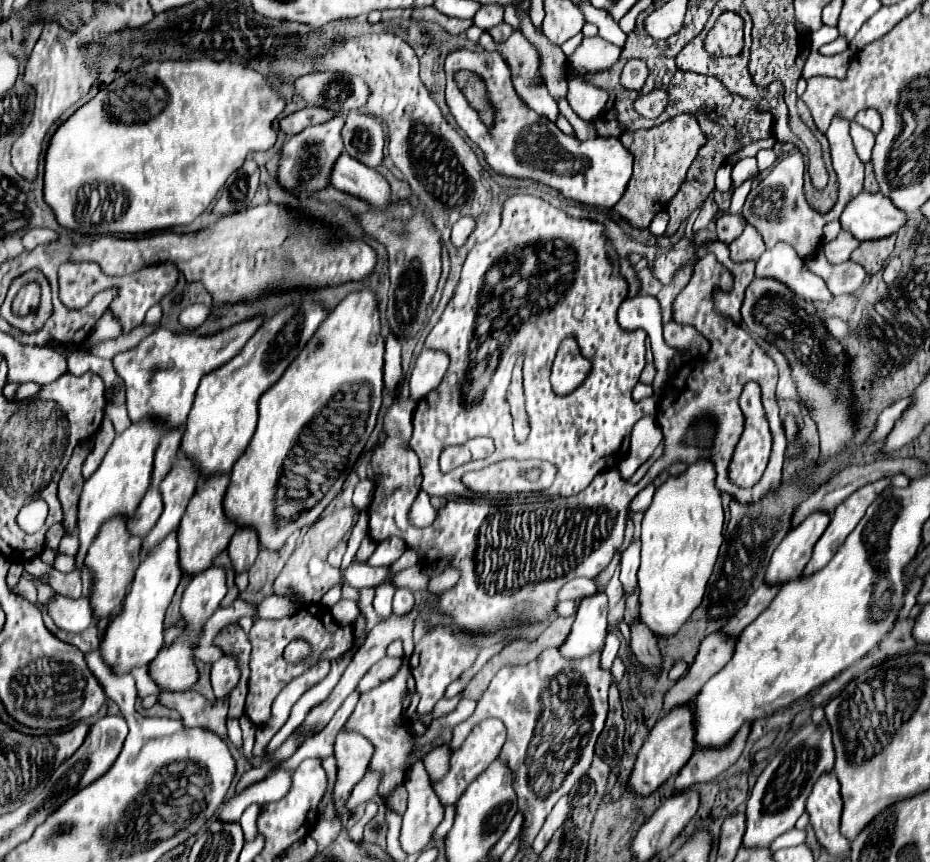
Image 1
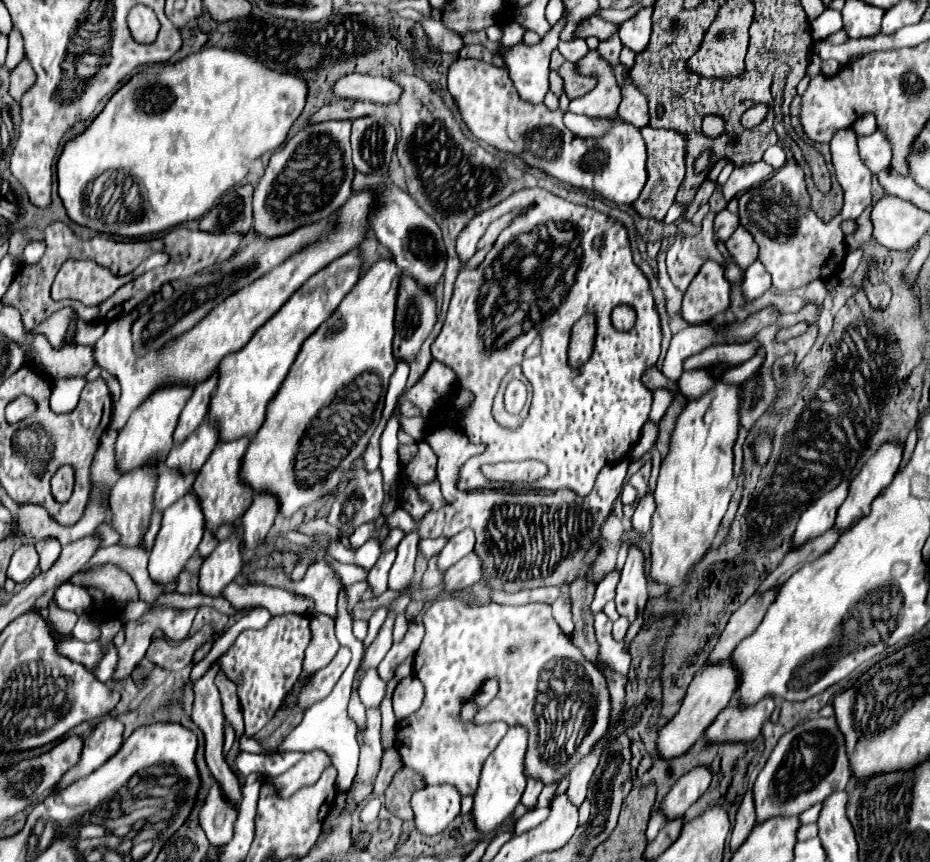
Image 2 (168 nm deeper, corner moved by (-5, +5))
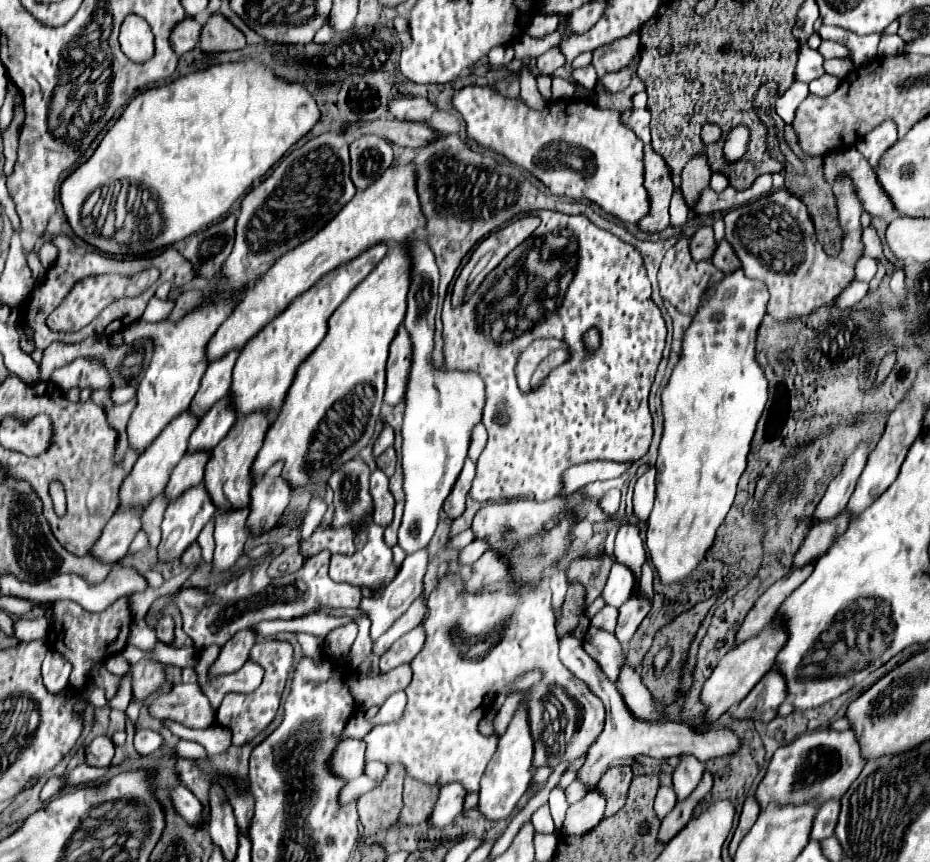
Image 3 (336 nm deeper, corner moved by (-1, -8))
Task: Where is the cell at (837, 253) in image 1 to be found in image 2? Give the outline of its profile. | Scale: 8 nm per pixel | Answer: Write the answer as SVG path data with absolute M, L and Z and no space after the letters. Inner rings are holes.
M870 207L856 219L856 231L850 237L846 237L848 249L860 249L860 247L866 245L866 241L870 241L870 237L872 237L872 223L870 223L868 213L870 213Z

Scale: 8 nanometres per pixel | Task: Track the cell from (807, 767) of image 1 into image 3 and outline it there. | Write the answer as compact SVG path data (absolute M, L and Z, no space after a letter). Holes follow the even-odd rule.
M816 730L802 734L788 746L776 750L770 760L768 772L756 790L760 808L766 808L770 802L776 804L800 804L814 802L822 806L830 798L842 798L852 782L858 778L860 770L866 766L866 758L860 754L858 738L852 730Z

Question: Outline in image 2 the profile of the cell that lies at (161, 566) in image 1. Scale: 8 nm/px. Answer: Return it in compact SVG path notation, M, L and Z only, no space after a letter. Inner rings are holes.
M186 493L180 501L176 501L172 507L168 507L164 511L162 517L162 527L158 531L156 543L150 551L150 561L148 561L148 573L150 579L158 585L170 585L178 579L178 575L184 571L186 561L194 555L196 547L202 541L202 533L204 533L204 515L200 509L200 503L196 499L196 495Z

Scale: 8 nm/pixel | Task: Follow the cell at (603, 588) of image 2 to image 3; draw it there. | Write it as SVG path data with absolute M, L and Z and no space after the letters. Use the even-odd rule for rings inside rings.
M614 562L606 588L602 592L606 604L620 608L630 598L634 584L636 584L636 578L634 578L632 570L628 570L628 566L622 566L620 562Z

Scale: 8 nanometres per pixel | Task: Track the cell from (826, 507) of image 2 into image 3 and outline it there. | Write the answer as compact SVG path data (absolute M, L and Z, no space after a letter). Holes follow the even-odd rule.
M868 444L856 446L852 456L848 456L848 460L844 462L842 472L830 482L824 498L820 500L820 504L814 512L814 522L820 522L824 518L832 518L842 508L846 508L846 504L856 488L856 482L866 466L866 460L868 460Z

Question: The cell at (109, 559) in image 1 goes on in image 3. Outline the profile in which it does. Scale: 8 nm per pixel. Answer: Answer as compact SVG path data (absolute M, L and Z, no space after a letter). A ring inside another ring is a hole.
M184 410L162 430L162 434L148 446L148 450L142 452L142 456L138 458L138 462L134 464L134 468L130 470L130 474L126 476L126 480L120 488L122 506L132 506L132 504L146 506L156 494L160 494L166 488L172 470L176 468L176 464L184 456L184 450L188 448L188 434L192 434L192 430L196 428L196 422L198 422L198 418L192 418L192 414L188 414L188 410Z

